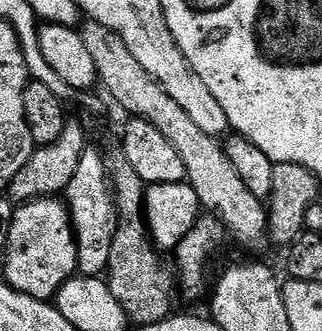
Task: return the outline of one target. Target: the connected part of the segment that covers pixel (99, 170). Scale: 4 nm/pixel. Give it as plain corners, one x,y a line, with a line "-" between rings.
85,147
80,156
78,171
66,193
66,203
72,214
72,231
76,233
79,275
99,277
108,271
110,246
114,246
116,198
112,194
112,181
105,153
92,147

